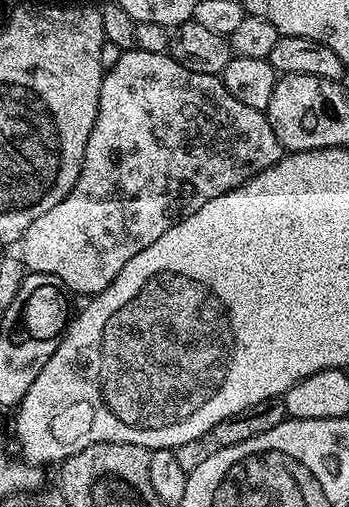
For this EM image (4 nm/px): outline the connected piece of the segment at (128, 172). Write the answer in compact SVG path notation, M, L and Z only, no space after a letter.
M136 47L124 50L119 61L110 69L104 70L101 78L99 111L95 115L95 127L91 127L91 135L87 139L79 179L75 183L75 187L71 187L69 194L59 203L55 203L55 207L51 207L51 211L43 211L43 215L39 215L35 219L35 223L24 226L25 234L21 237L19 256L28 272L55 275L59 279L63 279L70 294L96 295L112 283L115 275L119 275L119 271L123 271L123 267L127 267L130 259L139 255L139 251L143 251L143 247L151 247L151 243L155 243L155 239L159 239L159 235L163 235L163 231L167 231L172 225L177 225L183 219L187 219L187 215L195 215L195 211L199 211L199 207L203 207L203 203L211 203L211 199L247 183L252 177L259 175L259 171L267 171L267 167L279 163L282 156L281 144L279 139L275 139L275 131L271 127L268 116L260 109L246 107L244 103L239 103L239 99L235 99L235 95L231 95L231 91L227 91L227 87L218 74L191 71L187 67L183 67L183 63L170 57L168 53L143 51Z

